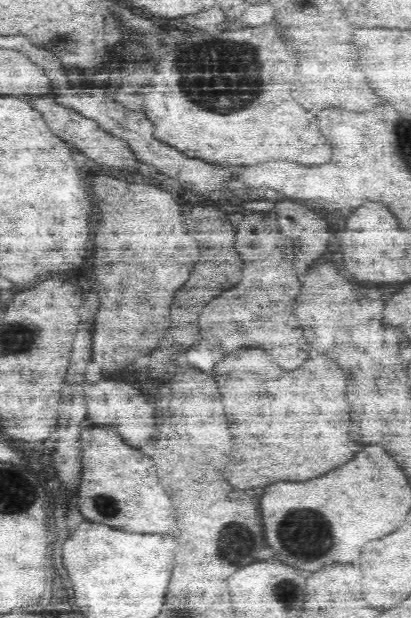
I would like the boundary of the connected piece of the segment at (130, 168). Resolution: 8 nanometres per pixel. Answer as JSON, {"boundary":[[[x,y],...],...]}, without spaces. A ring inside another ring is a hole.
{"boundary":[[[42,98],[36,102],[36,108],[44,114],[48,126],[52,128],[52,132],[56,132],[62,140],[66,142],[72,142],[75,144],[88,158],[94,158],[98,164],[104,164],[104,166],[112,166],[112,168],[118,168],[118,170],[124,170],[124,172],[130,172],[134,174],[134,164],[140,159],[136,157],[134,151],[127,140],[116,137],[110,133],[110,131],[104,130],[96,120],[75,112],[74,110],[68,110],[64,106],[58,106],[58,103],[50,98]]]}

